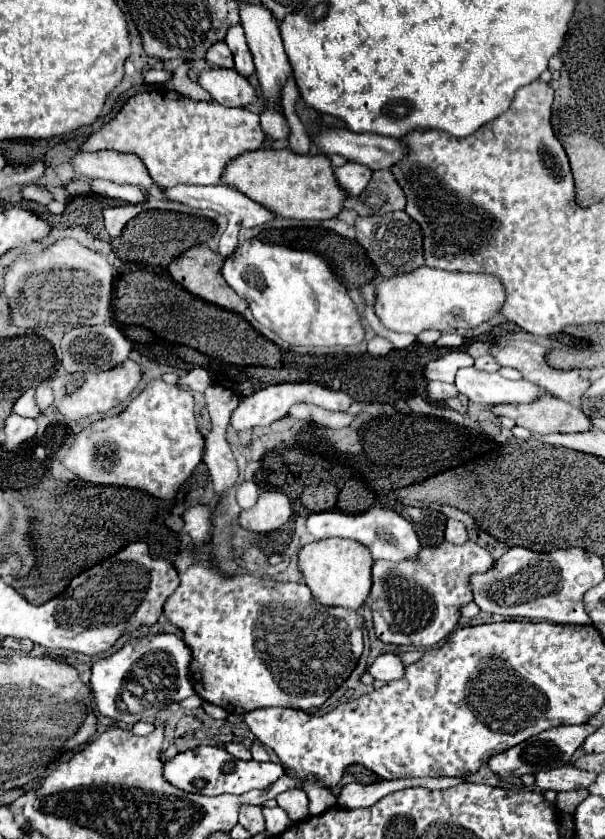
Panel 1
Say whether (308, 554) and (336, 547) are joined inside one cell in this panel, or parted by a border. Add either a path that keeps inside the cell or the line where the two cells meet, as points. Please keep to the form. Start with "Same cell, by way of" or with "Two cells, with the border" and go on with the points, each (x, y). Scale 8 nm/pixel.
Same cell, by way of (322, 553)

